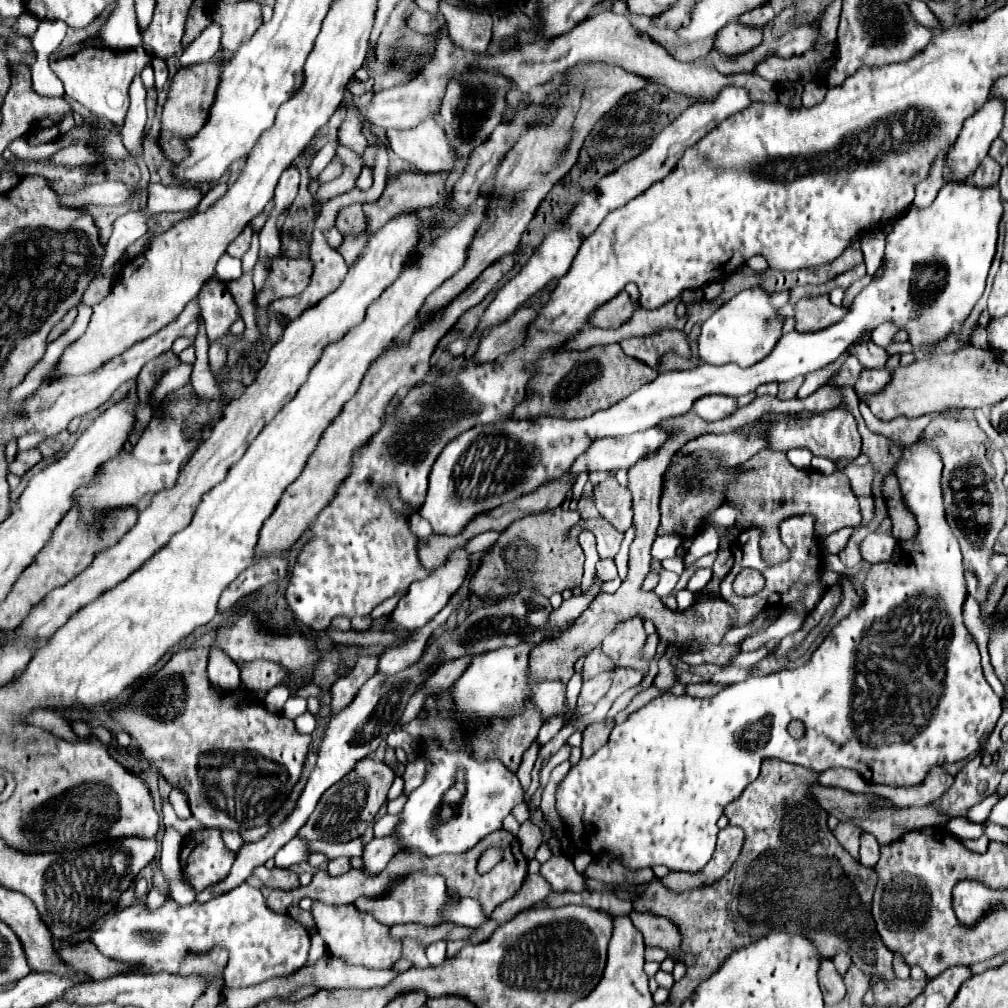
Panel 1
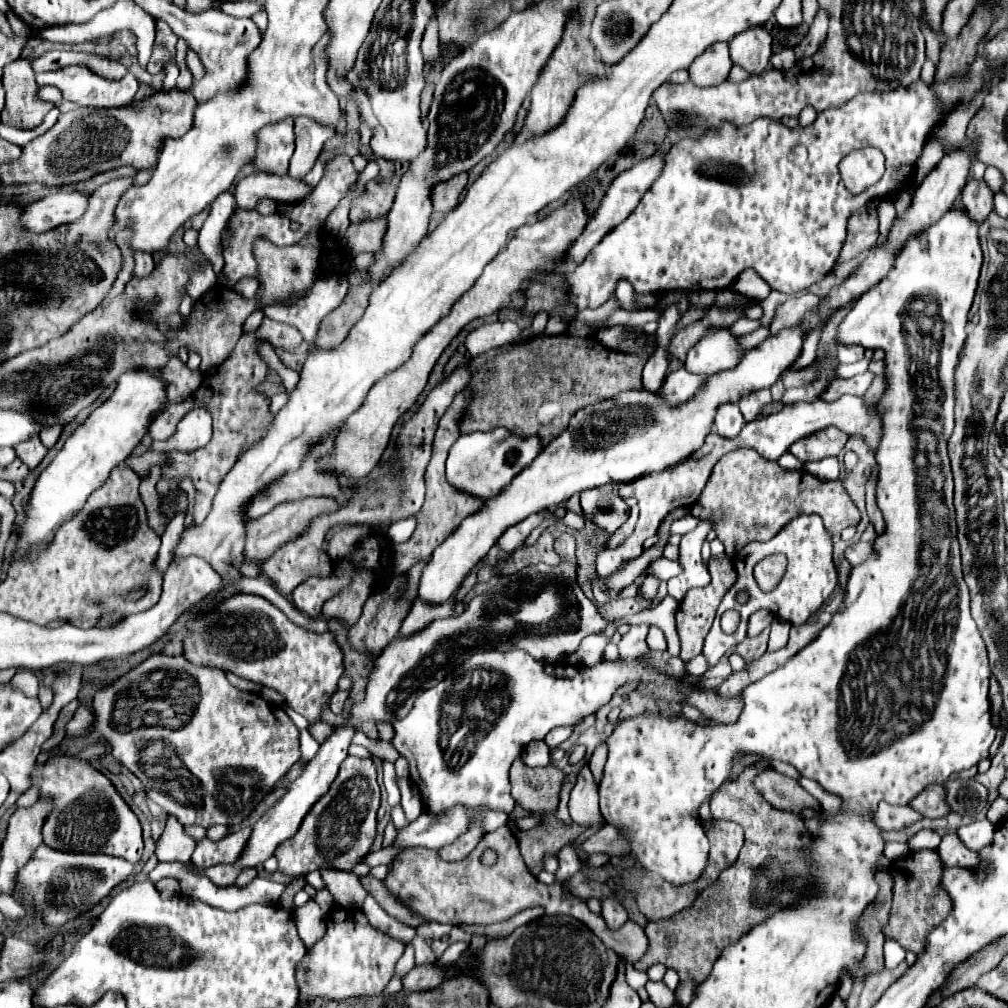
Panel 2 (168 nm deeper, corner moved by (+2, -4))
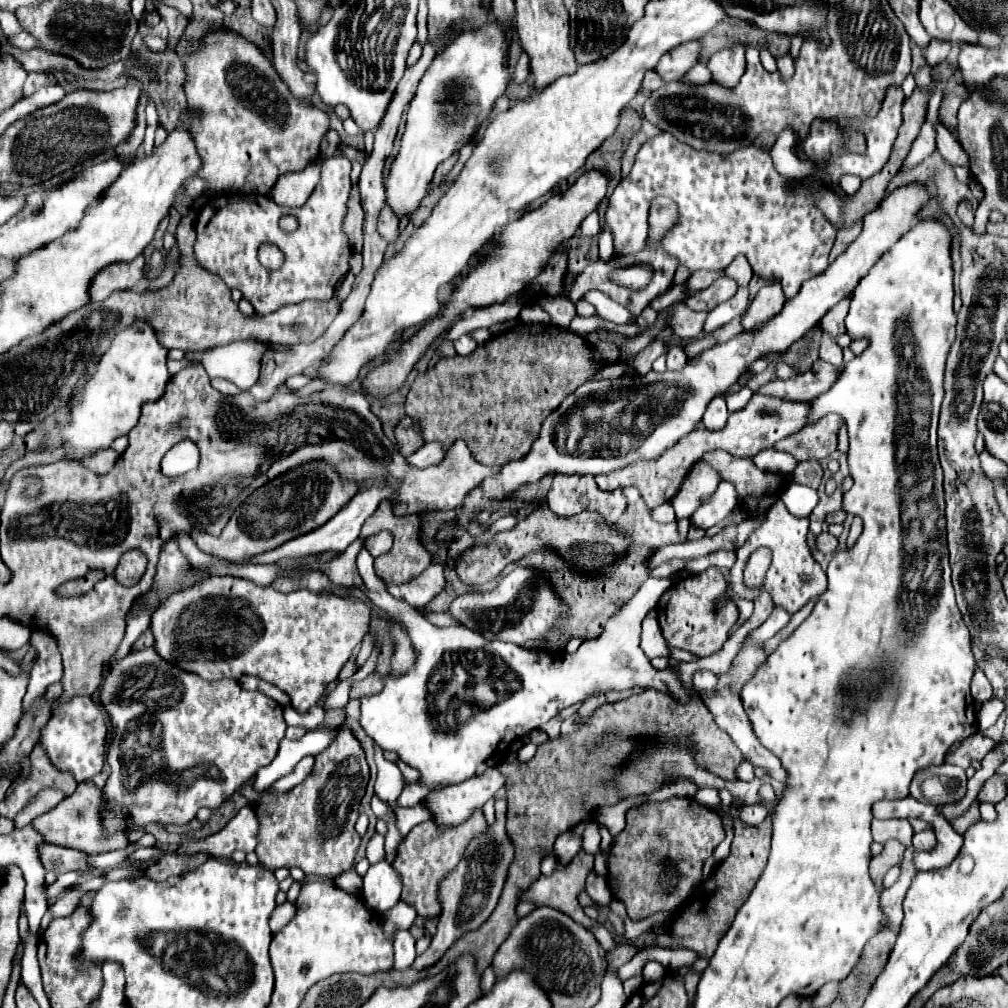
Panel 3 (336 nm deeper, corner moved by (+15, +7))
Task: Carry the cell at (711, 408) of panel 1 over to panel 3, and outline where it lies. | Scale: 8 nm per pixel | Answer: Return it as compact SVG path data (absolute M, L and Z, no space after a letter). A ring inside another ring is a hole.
M713 398L713 402L709 402L709 410L705 412L705 418L701 422L709 430L721 430L721 428L725 428L727 416L729 416L729 412L725 406L725 398Z

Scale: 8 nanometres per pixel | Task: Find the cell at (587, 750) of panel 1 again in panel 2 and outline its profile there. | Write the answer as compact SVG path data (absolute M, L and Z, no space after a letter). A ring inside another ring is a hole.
M584 765L580 769L576 785L570 793L568 813L570 813L574 823L584 825L584 827L594 827L594 825L604 823L600 809L598 809L598 787L594 785L594 779L592 779L588 765Z

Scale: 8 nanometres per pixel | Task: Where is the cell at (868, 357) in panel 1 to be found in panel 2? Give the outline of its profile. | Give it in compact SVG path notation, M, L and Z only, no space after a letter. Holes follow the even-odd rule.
M838 345L838 363L854 363L864 357L864 349L860 345Z

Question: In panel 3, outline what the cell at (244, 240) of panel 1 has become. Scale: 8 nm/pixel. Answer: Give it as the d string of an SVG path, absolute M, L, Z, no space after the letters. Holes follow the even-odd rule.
M343 156L325 158L321 180L303 206L287 208L261 194L233 194L207 202L197 218L195 258L207 272L217 274L229 288L239 288L257 314L271 314L281 306L299 304L303 300L327 300L335 294L339 280L349 272L349 242L341 230L345 218L345 202L351 190L351 162ZM281 214L295 214L299 228L291 234L281 232ZM263 242L279 246L287 260L281 270L261 268L257 248Z

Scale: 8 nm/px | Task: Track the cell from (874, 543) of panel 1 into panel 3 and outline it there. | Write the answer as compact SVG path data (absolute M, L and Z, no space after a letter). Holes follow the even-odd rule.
M821 532L817 536L817 548L823 552L823 554L835 554L839 550L839 540L835 536L831 536L829 532Z

